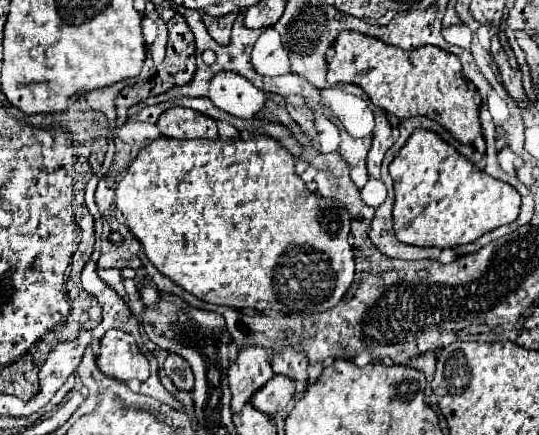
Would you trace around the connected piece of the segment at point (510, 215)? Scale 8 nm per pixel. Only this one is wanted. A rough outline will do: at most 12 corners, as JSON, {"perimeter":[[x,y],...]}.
{"perimeter":[[417,129],[389,165],[393,231],[459,247],[521,195]]}

